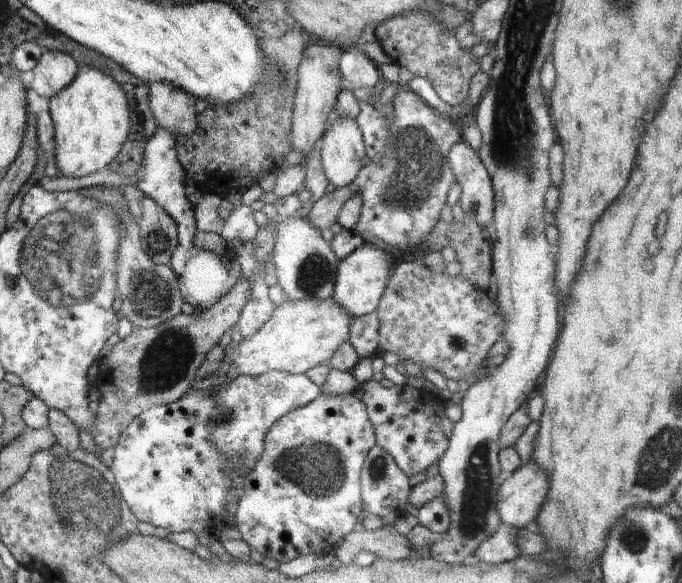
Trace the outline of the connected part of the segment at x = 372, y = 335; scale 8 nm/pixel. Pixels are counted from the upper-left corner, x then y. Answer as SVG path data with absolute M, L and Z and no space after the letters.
M376 311L355 318L350 325L350 344L354 346L359 360L380 354L378 344L378 314Z

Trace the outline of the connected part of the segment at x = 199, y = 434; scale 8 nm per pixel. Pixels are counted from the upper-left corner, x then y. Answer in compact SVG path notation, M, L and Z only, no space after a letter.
M224 387L213 391L188 390L182 398L172 404L154 406L141 412L120 433L114 447L113 462L109 466L122 499L130 507L136 520L162 526L168 532L192 530L196 535L207 530L225 512L225 497L229 503L234 490L233 483L239 475L233 472L228 456L224 456L210 442L210 412L216 406L216 397Z

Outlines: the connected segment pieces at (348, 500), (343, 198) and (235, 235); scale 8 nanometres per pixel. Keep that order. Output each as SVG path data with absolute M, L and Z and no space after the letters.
M320 393L318 398L314 398L312 402L302 406L286 416L282 416L280 420L274 422L268 434L266 434L264 451L260 459L256 462L255 467L244 478L242 489L240 492L240 500L236 506L235 525L242 534L243 540L254 550L257 550L264 557L273 558L279 563L298 558L302 554L333 554L334 547L338 542L343 542L348 536L355 534L358 517L362 514L363 506L361 501L361 470L366 460L368 451L372 446L376 445L374 427L368 418L366 406L358 400L355 394L346 394L346 396L330 396L326 393Z
M351 186L342 188L330 188L322 198L315 201L312 210L310 210L310 220L314 220L314 224L324 230L330 228L332 224L337 222L337 218L342 206L352 198L352 194L356 194Z
M236 206L230 216L224 221L220 234L227 244L234 240L252 242L254 246L254 235L258 232L258 224L254 221L254 210L249 206Z

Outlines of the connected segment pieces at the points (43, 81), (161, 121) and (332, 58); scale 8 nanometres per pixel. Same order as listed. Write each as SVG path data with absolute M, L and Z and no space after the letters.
M58 50L45 51L33 68L31 89L42 98L56 97L76 78L78 70L79 66L70 54Z
M154 82L149 85L149 107L156 124L162 130L168 130L175 138L190 136L196 130L196 98L184 90L166 84Z
M312 44L305 46L298 65L298 90L295 94L292 123L292 145L294 150L306 154L314 148L316 140L326 131L326 120L335 114L338 94L345 87L346 81L340 74L340 56L344 50L336 44Z

